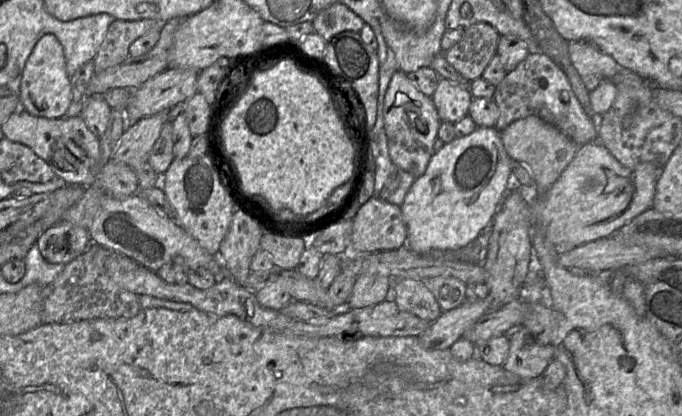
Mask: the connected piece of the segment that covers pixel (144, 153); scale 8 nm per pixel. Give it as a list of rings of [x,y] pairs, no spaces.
[[[165,111],[129,123],[113,153],[113,161],[125,163],[132,168],[148,162],[152,147],[167,120],[168,111]]]

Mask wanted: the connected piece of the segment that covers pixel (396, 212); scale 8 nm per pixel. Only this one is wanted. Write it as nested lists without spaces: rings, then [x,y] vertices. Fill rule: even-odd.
[[[372,196],[353,219],[349,253],[397,250],[406,245],[406,239],[401,207]]]

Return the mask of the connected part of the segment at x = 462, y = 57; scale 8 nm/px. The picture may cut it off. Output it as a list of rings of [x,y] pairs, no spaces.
[[[475,23],[464,29],[463,38],[446,51],[447,62],[468,82],[480,78],[497,52],[500,35],[489,23]]]

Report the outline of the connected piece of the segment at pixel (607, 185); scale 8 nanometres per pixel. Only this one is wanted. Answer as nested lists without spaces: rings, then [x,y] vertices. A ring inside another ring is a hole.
[[[598,141],[579,146],[577,152],[558,180],[542,196],[534,200],[531,214],[541,220],[549,242],[558,249],[569,250],[615,234],[633,218],[652,208],[655,187],[661,168],[653,163],[640,163],[633,168],[622,166]]]

